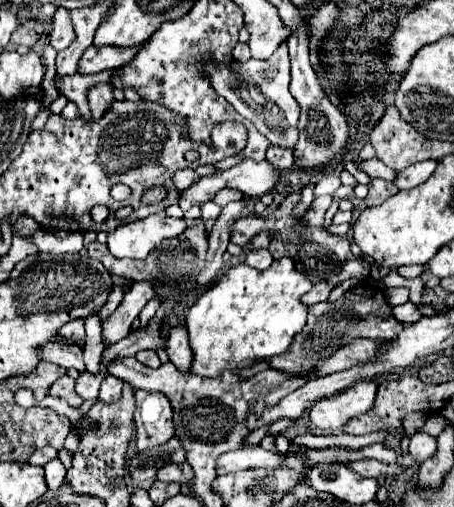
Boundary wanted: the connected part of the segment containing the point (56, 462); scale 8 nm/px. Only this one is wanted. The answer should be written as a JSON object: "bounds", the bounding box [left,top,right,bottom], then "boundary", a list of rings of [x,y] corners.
{"bounds":[45,457,65,489],"boundary":[[[59,457],[51,459],[51,461],[45,465],[45,481],[47,481],[47,487],[49,487],[49,489],[61,487],[63,477],[65,477],[65,465],[61,463]]]}

